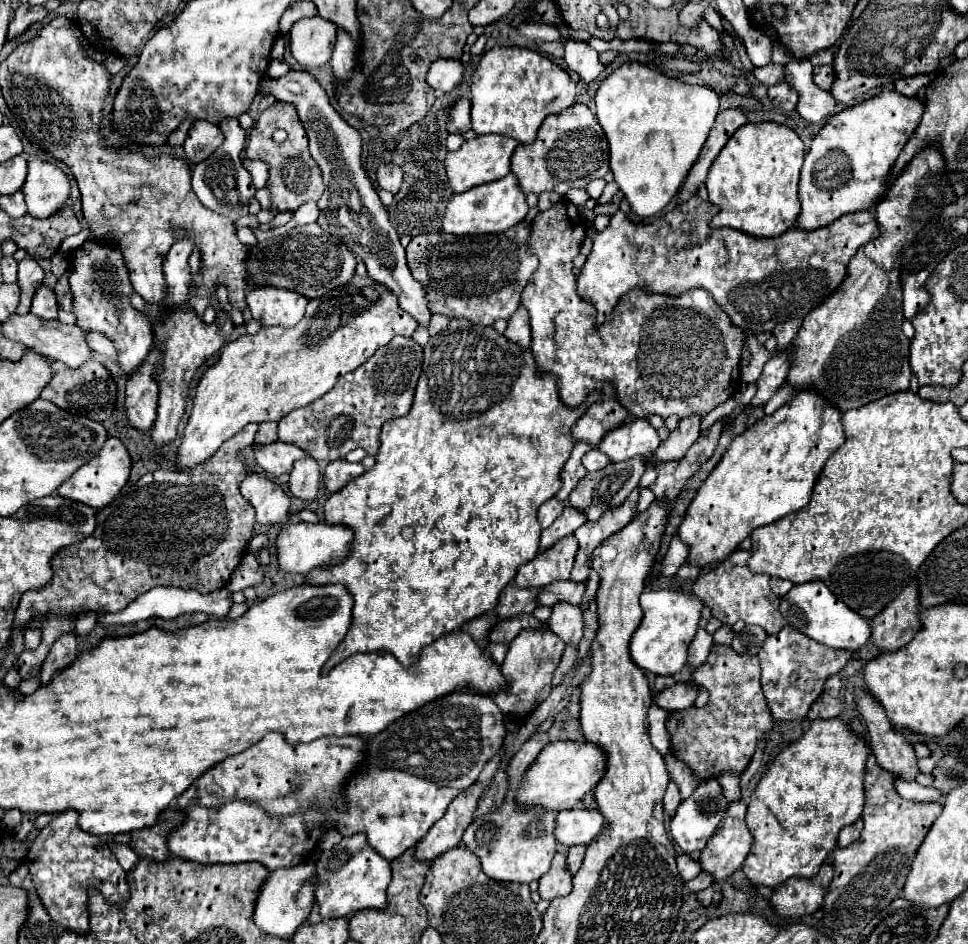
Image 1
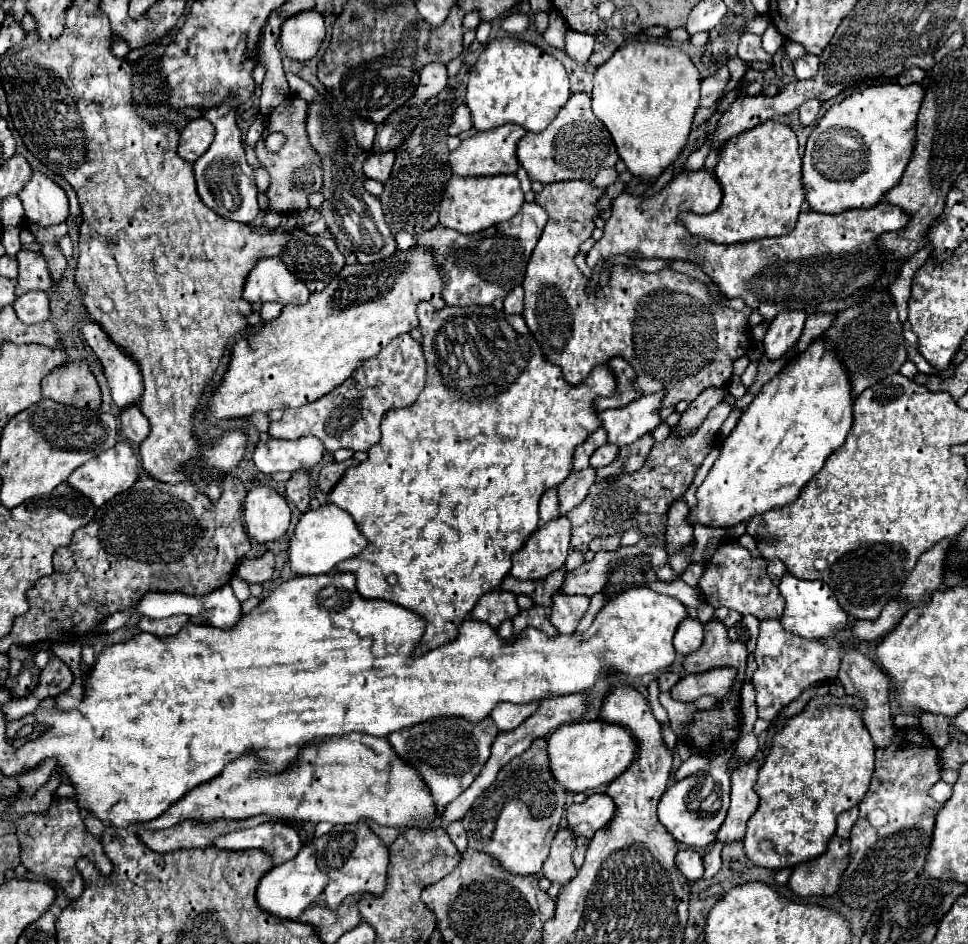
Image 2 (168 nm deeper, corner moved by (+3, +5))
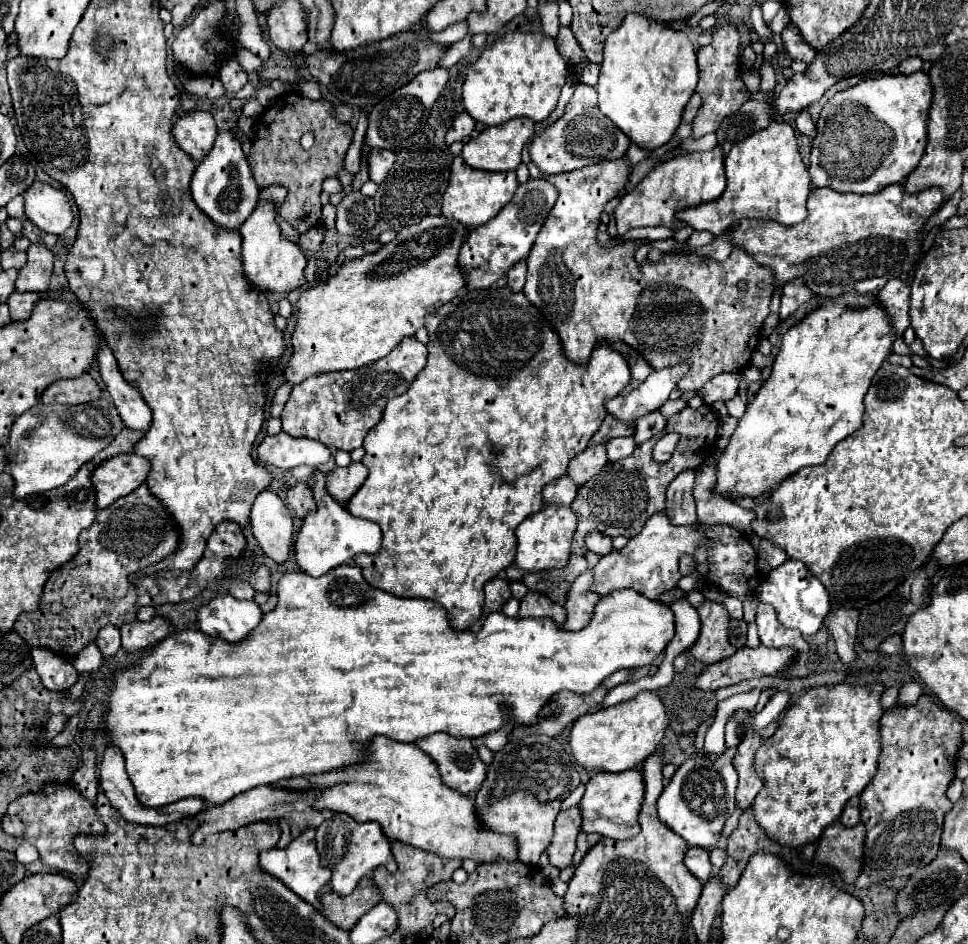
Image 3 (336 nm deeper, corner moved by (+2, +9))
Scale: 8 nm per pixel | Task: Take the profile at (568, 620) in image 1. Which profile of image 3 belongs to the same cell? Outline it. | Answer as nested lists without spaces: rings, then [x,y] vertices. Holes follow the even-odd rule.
[[[585,571],[581,577],[577,577],[577,581],[573,581],[573,587],[569,587],[567,601],[565,601],[567,619],[561,625],[563,629],[579,631],[589,623],[593,615],[593,607],[601,599],[597,593],[589,589],[591,583],[593,583],[593,573]]]

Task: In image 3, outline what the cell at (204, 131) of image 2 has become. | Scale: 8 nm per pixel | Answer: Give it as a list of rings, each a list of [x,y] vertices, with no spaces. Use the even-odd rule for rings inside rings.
[[[193,111],[173,125],[175,141],[177,145],[193,159],[201,161],[213,147],[217,127],[211,117],[211,113],[205,111]]]

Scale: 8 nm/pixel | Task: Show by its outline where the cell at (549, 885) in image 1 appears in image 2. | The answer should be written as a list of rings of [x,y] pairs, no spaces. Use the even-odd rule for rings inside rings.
[[[570,827],[556,831],[550,855],[544,861],[544,869],[542,869],[544,877],[550,879],[552,883],[566,885],[576,875],[576,867],[572,863],[572,853],[576,847],[574,839],[576,839],[576,835],[572,833]]]

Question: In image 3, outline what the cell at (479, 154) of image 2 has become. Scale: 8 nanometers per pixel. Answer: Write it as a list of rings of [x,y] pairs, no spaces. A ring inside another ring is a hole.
[[[527,117],[521,119],[511,119],[507,123],[487,127],[485,131],[479,133],[479,137],[471,139],[465,147],[461,157],[469,167],[483,169],[483,171],[515,171],[521,163],[521,151],[525,143],[535,135],[535,123],[529,121]]]

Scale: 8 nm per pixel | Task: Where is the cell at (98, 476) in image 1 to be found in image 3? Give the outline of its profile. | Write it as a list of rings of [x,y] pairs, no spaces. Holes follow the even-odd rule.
[[[123,453],[121,457],[111,457],[109,461],[97,465],[91,477],[97,493],[97,507],[105,509],[115,499],[137,489],[145,483],[147,473],[149,461],[137,453]]]

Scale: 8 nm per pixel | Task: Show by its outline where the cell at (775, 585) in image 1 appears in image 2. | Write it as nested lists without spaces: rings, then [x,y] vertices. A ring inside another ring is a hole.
[[[776,559],[776,561],[768,561],[768,575],[772,577],[774,585],[780,583],[780,579],[782,579],[784,573],[786,573],[786,567],[784,567],[784,563],[782,563],[780,559]]]

